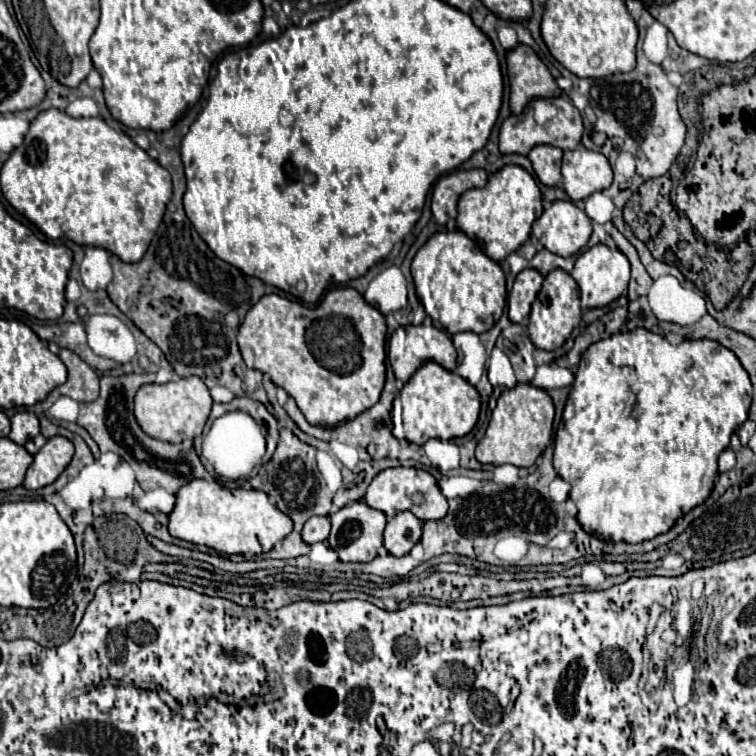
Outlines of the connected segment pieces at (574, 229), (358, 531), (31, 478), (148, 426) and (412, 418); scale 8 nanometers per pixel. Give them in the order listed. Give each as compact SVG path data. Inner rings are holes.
M554 201L534 221L532 233L560 257L576 255L592 235L592 221L572 201Z
M354 501L354 503L342 507L334 515L330 515L330 523L332 523L332 531L328 537L328 545L338 553L340 561L344 561L344 563L372 561L376 557L378 547L382 547L382 531L386 525L386 515L382 511L368 507L364 501Z
M50 437L48 443L34 455L32 465L26 471L24 487L42 489L56 481L74 455L74 445L66 437Z
M184 377L180 381L170 381L164 385L142 385L134 397L134 417L142 431L154 439L168 443L182 443L184 439L194 439L200 435L208 421L210 407L212 397L200 377Z
M428 361L410 377L404 385L402 395L394 399L392 423L394 435L398 439L408 439L410 443L422 445L428 439L454 439L468 435L480 413L480 393L466 379L458 377L454 371L446 371L442 365ZM430 395L430 397L428 397Z

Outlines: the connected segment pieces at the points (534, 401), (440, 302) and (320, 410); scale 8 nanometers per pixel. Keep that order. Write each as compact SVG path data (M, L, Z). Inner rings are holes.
M516 385L500 395L498 405L490 417L484 439L476 447L476 459L482 465L516 465L532 467L536 459L544 453L552 439L554 403L544 389L532 385Z
M462 231L434 233L426 245L420 247L412 261L412 277L416 295L426 313L440 321L450 333L488 331L502 315L506 305L506 275L496 261L492 261L476 241Z
M338 287L328 291L320 305L316 307L304 307L296 301L290 301L280 295L264 295L244 317L242 325L238 329L238 346L244 361L248 367L268 373L272 383L286 389L290 397L296 399L300 411L308 419L308 423L318 427L336 427L338 423L354 419L358 413L370 409L384 387L386 377L386 319L378 309L374 309L370 303L364 301L364 297L352 289L352 287ZM322 321L324 327L312 327L314 323ZM310 329L312 329L312 347L320 347L320 355L336 355L340 359L340 367L350 367L350 371L334 373L320 365L316 355L310 347Z

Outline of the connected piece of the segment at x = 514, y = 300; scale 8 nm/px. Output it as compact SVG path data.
M524 269L516 277L514 287L512 287L510 295L508 295L508 319L512 323L526 325L530 305L536 299L540 285L542 285L542 275L538 271L534 271L534 269Z

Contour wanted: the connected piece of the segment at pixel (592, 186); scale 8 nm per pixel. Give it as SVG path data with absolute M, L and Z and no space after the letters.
M582 145L572 151L564 151L562 159L564 191L572 201L584 199L594 191L602 191L612 183L612 167L602 153L590 151Z

